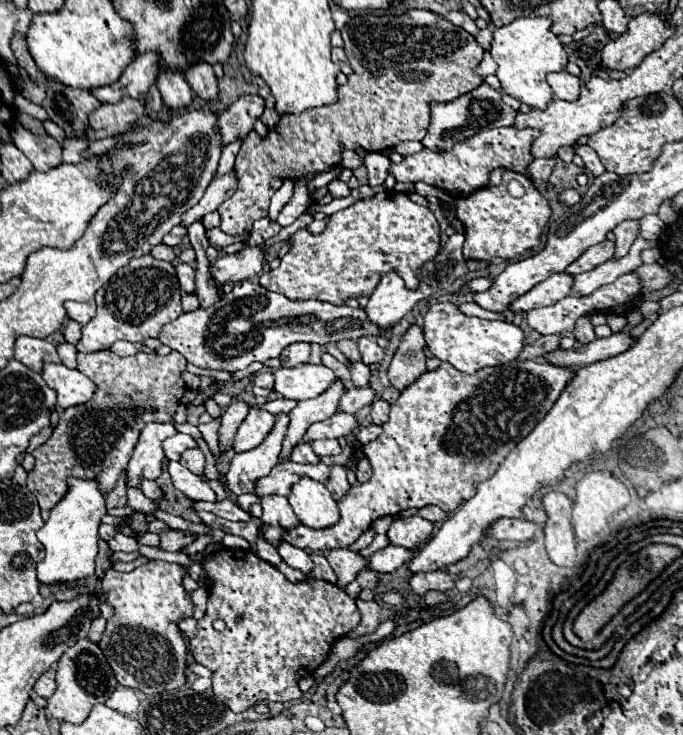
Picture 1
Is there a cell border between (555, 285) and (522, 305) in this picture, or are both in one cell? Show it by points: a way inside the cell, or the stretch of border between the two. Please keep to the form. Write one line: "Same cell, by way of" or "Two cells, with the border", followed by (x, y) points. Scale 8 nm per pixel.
Same cell, by way of (540, 289)

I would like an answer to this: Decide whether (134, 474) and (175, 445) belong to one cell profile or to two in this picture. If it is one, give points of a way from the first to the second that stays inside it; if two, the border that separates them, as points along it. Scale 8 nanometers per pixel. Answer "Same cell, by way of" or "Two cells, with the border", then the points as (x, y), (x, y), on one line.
Two cells, with the border (166, 461), (166, 457), (162, 448), (163, 441), (165, 439), (168, 439), (169, 437), (172, 437), (173, 435), (176, 435), (178, 432)

